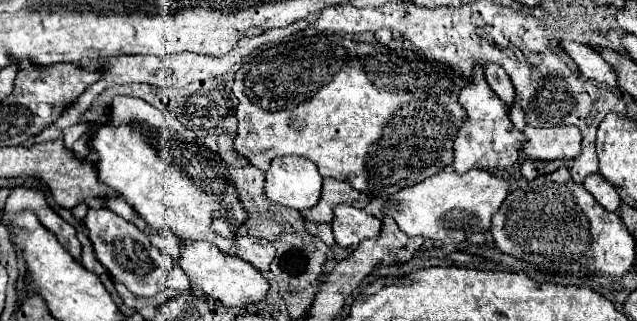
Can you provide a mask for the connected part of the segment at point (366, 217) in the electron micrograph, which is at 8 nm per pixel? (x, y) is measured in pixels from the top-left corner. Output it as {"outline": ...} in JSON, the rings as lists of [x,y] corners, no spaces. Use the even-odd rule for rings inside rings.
{"outline":[[[352,205],[334,207],[332,231],[340,247],[356,247],[364,239],[378,237],[380,227],[382,221],[366,209],[356,209]]]}

